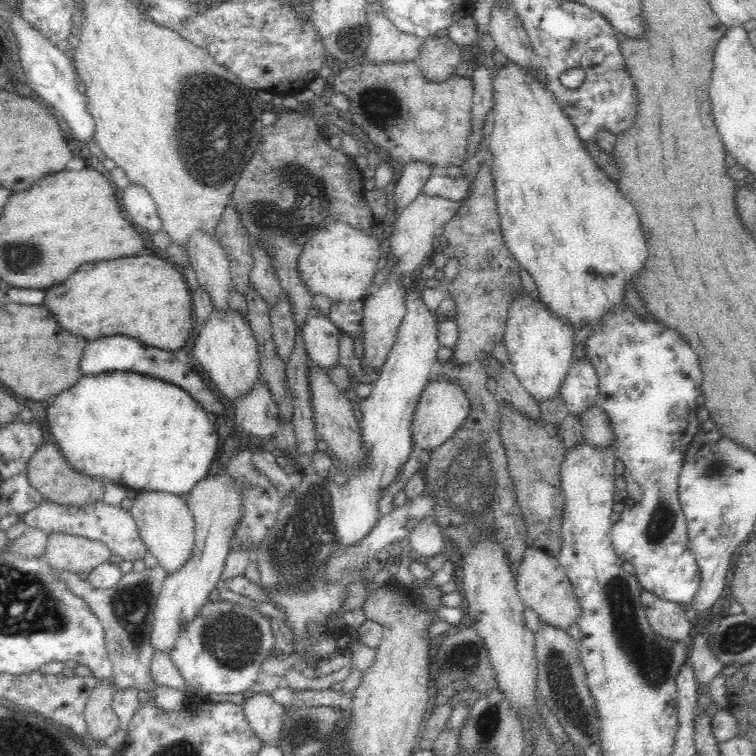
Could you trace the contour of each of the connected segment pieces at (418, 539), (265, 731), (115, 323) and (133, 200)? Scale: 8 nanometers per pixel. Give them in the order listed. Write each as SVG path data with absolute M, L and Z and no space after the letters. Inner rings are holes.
M432 514L422 518L410 532L409 537L415 558L425 560L440 553L444 548L444 537Z
M254 693L245 698L243 711L252 731L263 744L277 746L281 739L284 709L270 693Z
M157 254L88 262L70 278L66 278L66 282L60 282L56 288L48 288L43 304L48 306L48 310L54 314L54 318L58 318L64 329L88 340L126 334L138 338L148 346L177 351L196 333L196 329L192 328L191 289L182 276L182 269L178 268L180 267L165 255Z
M129 184L120 195L120 200L121 206L128 212L128 218L139 230L144 229L149 235L153 235L161 227L156 203L146 187Z

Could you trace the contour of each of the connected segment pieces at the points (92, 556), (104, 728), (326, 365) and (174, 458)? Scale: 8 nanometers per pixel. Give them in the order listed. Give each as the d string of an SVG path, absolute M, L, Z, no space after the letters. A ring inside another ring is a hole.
M50 533L44 558L57 571L82 574L92 572L96 566L108 561L111 552L99 540L66 533Z
M113 680L96 683L86 703L84 718L87 733L94 740L105 740L118 730L119 718L112 710L112 698L119 688Z
M312 307L301 329L308 360L314 361L326 371L339 364L338 337L341 335L341 329L328 317Z
M114 371L104 374L96 375L82 375L82 378L74 384L69 390L63 391L52 398L47 408L46 420L48 421L48 429L52 435L52 441L60 446L60 451L66 457L66 461L70 465L90 477L98 477L102 480L113 481L121 484L126 488L132 488L137 491L166 491L176 493L177 495L187 495L193 486L214 469L216 463L216 454L218 452L218 437L215 423L209 417L209 413L180 386L175 386L170 382L165 382L160 378L153 378L153 376L146 374L139 374L138 372Z

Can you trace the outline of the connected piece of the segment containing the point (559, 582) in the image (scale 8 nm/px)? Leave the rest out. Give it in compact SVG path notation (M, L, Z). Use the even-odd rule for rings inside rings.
M526 547L517 571L517 591L524 606L552 626L567 629L581 613L578 597L559 560L538 547Z

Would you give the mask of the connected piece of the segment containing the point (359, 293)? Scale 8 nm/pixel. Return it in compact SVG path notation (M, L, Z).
M334 222L320 227L306 242L298 258L298 271L308 291L324 294L330 301L344 302L363 299L377 272L380 241L368 232L358 230L347 222Z

